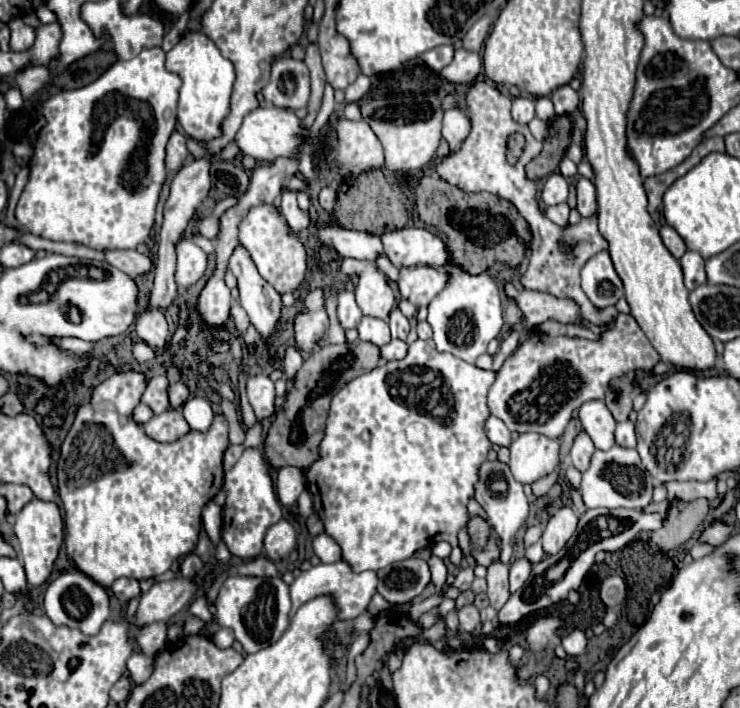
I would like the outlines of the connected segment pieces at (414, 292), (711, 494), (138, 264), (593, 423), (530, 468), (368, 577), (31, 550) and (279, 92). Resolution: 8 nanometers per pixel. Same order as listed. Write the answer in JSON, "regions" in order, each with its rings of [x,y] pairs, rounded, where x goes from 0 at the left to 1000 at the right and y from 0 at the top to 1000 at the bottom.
{"regions":[[[[553,376],[553,379],[542,379],[539,384],[542,384],[539,393],[542,421],[553,424],[564,435],[577,432],[591,418],[591,412],[596,412],[601,404],[604,381],[596,381],[593,387],[591,379],[585,376]]],[[[969,678],[958,681],[904,681],[904,706],[942,706],[942,703],[966,703]]],[[[142,353],[142,367],[169,384],[172,390],[193,390],[204,381],[204,367],[196,359],[188,359],[182,353]]],[[[796,565],[785,573],[782,590],[788,607],[799,616],[804,633],[823,636],[831,627],[831,590],[823,585],[823,576],[815,565]]],[[[723,610],[701,613],[701,619],[691,624],[688,636],[691,636],[691,655],[688,655],[688,661],[691,661],[693,672],[704,684],[720,684],[726,675],[747,667],[753,653],[755,653],[755,627],[750,621],[745,621],[745,619],[736,619],[734,613],[723,613]]],[[[466,794],[420,799],[415,808],[407,808],[407,814],[399,816],[399,822],[391,828],[391,833],[393,833],[393,850],[396,850],[396,859],[391,864],[391,873],[396,873],[396,867],[404,862],[404,856],[409,856],[412,850],[418,850],[418,847],[423,847],[428,842],[439,842],[439,839],[447,842],[447,847],[453,850],[458,876],[480,873],[488,864],[493,864],[501,842],[507,839],[507,828],[509,828],[509,814],[501,805],[488,808],[488,811],[480,811]]],[[[45,703],[39,712],[31,715],[31,720],[23,726],[20,740],[18,740],[18,751],[23,760],[23,782],[26,791],[34,799],[34,811],[36,811],[36,822],[42,828],[53,828],[58,825],[72,802],[72,794],[77,791],[80,774],[86,767],[86,740],[82,723],[77,718],[74,709],[61,709],[53,703]]],[[[380,79],[366,93],[364,119],[353,127],[358,144],[377,153],[415,153],[420,136],[420,110],[412,88],[393,79]]]]}

